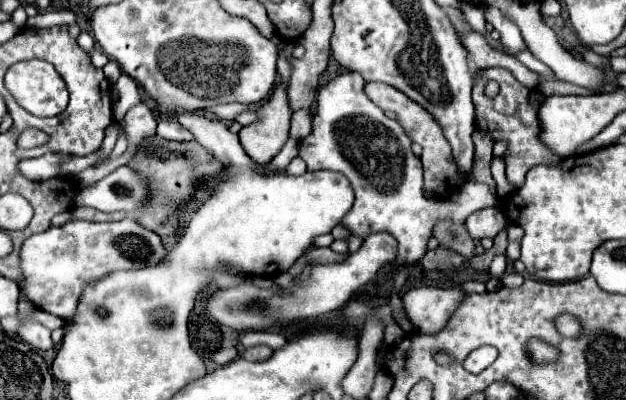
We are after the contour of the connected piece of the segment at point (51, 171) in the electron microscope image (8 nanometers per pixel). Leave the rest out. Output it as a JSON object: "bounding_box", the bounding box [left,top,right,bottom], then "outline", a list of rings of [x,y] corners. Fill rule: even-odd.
{"bounding_box":[20,153,70,181],"outline":[[[48,153],[42,155],[38,159],[24,159],[20,161],[20,173],[28,179],[34,181],[42,181],[42,179],[50,179],[50,177],[58,177],[60,165],[68,159],[70,155],[56,155],[56,153]]]}

